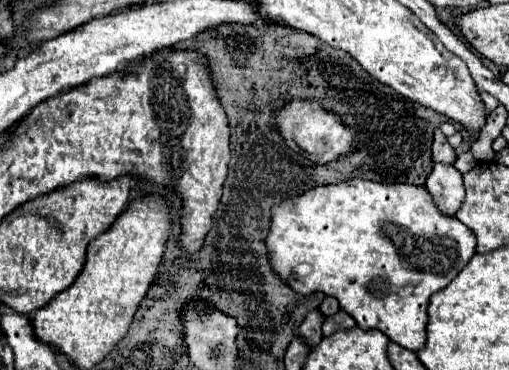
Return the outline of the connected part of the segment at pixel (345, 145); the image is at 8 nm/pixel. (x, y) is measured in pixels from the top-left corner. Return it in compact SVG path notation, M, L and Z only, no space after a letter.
M292 100L292 102L288 102L278 112L276 124L278 124L278 130L284 136L284 140L286 140L288 146L296 144L302 152L316 154L316 156L308 156L308 158L312 162L318 162L318 164L332 162L334 158L346 154L356 144L356 138L342 124L342 120L338 120L332 112L326 112L318 102L312 102L312 100Z

